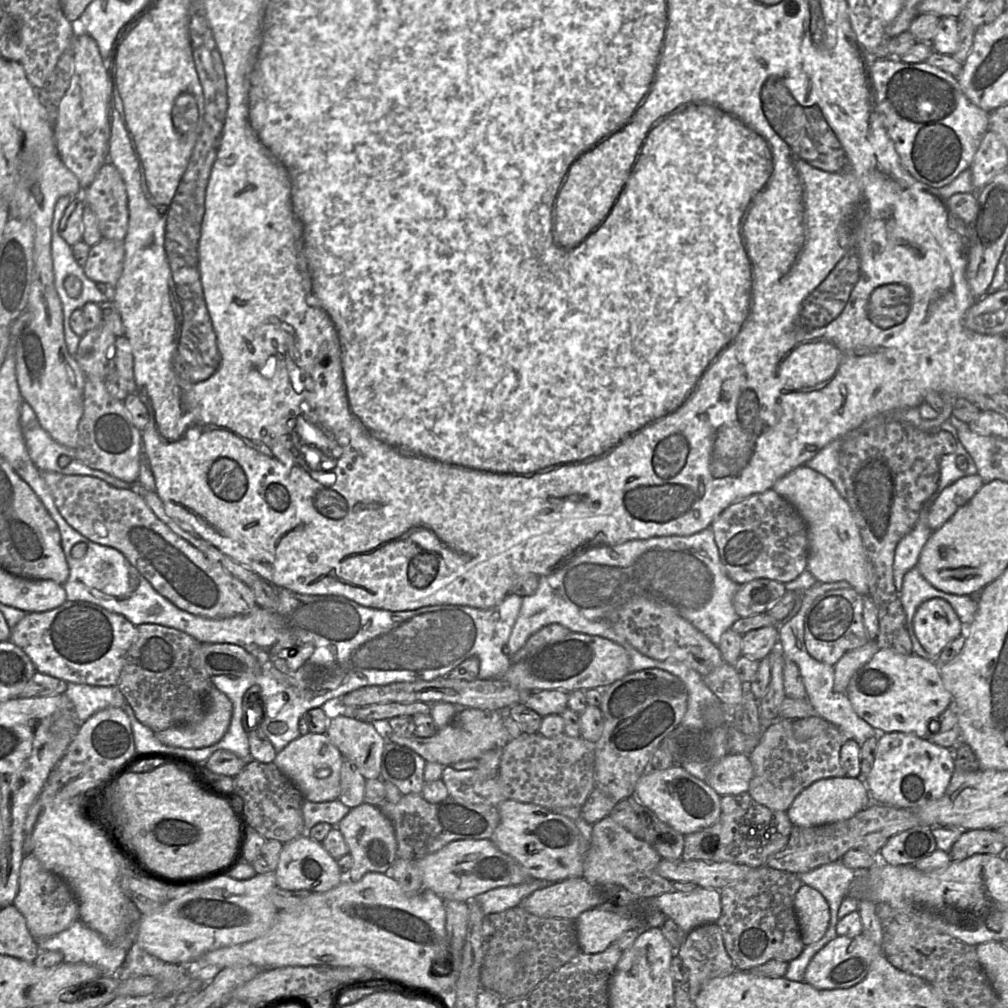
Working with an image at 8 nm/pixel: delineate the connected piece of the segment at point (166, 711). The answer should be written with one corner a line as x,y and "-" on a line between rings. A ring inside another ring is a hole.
159,624
136,628
136,638
125,655
117,684
126,703
154,733
199,720
212,686
211,676
200,659
201,643
185,632

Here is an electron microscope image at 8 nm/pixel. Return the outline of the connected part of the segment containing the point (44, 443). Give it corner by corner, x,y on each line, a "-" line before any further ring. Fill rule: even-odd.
25,401
20,408
20,425
28,454
40,472
50,471
64,475
89,475
102,479
117,488
131,488
129,483
84,465
77,458
76,449
54,441
40,426
35,412

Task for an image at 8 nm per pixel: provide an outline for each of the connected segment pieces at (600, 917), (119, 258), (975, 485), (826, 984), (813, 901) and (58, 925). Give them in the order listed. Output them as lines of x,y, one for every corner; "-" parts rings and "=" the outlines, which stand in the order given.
598,908
582,912
575,925
580,951
587,954
604,951
624,932
632,929
627,918
=
101,238
90,247
83,270
93,282
102,282
115,288
122,273
124,256
123,241
=
974,474
962,477
944,488
929,510
930,529
935,531
942,527
960,507
972,499
983,484
982,478
=
863,934
853,938
837,936
812,958
805,970
804,982
817,989
849,988
866,977
872,961
872,943
=
803,884
794,897
794,910
805,946
819,941
827,931
830,909
824,896
=
27,853
22,859
13,905
24,916
27,928
36,941
61,933
79,919
78,901
67,882
48,871
32,853

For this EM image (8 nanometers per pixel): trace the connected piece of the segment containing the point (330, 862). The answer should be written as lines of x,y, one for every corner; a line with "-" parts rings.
307,833
283,844
275,870
276,885
284,890
307,890
326,892
343,881
337,861
324,849
321,842
310,838

